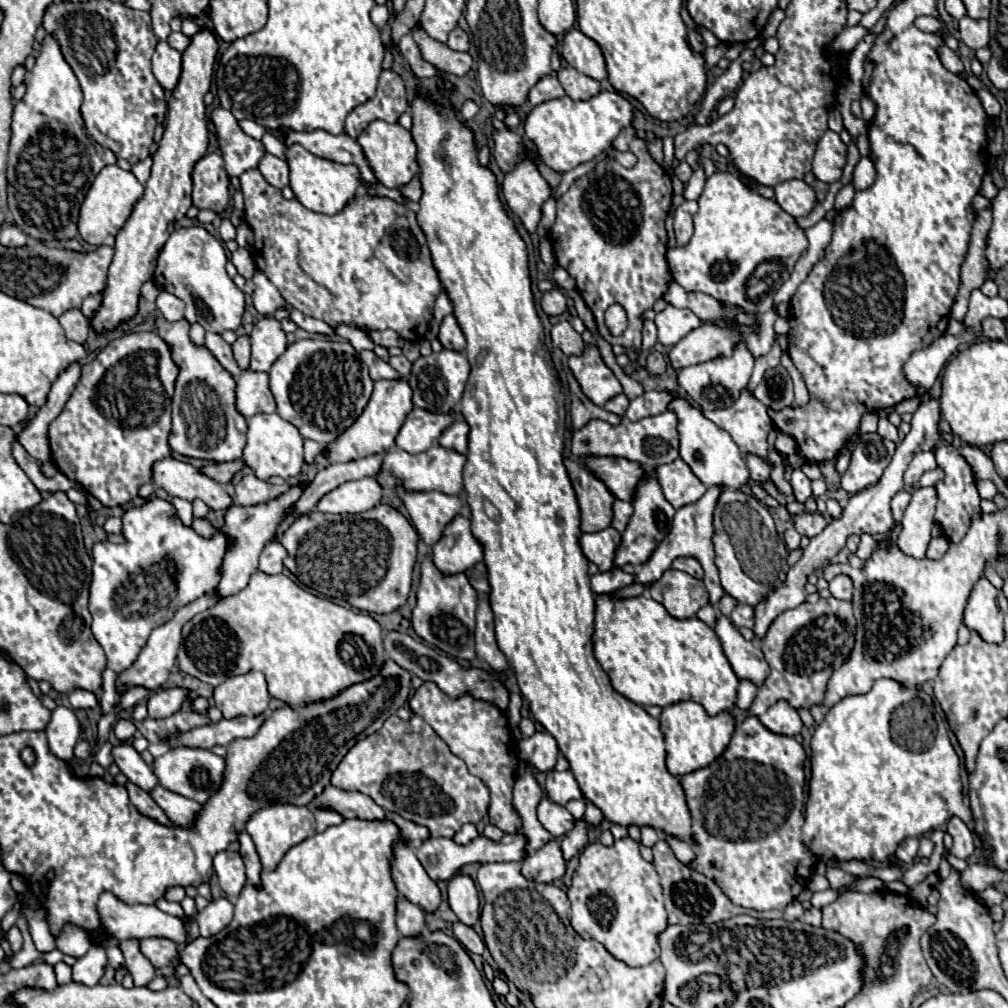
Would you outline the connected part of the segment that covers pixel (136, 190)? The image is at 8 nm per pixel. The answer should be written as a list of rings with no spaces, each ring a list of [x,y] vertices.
[[[106,165],[94,179],[92,187],[86,193],[86,199],[80,207],[80,221],[78,231],[80,237],[90,245],[114,245],[114,237],[126,223],[126,219],[132,213],[132,207],[142,197],[144,187],[138,183],[138,179],[130,173],[120,169],[118,165]]]

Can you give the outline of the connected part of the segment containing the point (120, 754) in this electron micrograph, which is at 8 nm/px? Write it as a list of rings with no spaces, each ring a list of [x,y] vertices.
[[[120,743],[114,747],[112,751],[114,755],[114,763],[120,767],[120,771],[132,781],[136,783],[140,789],[148,791],[154,789],[158,785],[158,777],[154,775],[152,767],[144,763],[144,759],[140,757],[140,753],[130,745],[130,743]]]

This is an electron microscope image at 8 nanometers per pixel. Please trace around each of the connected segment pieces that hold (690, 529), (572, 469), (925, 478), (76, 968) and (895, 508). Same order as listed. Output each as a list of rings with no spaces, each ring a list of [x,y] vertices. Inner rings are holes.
[[[706,489],[706,493],[696,501],[696,503],[690,503],[690,505],[684,505],[682,509],[676,511],[676,517],[674,517],[674,527],[670,531],[670,535],[656,547],[656,551],[652,553],[652,557],[640,565],[636,569],[636,583],[654,583],[662,577],[662,573],[666,569],[670,569],[672,561],[676,557],[696,557],[702,567],[704,567],[704,579],[708,579],[708,593],[710,593],[710,605],[716,607],[716,603],[722,599],[724,595],[724,589],[718,581],[718,569],[714,565],[714,547],[712,547],[712,535],[714,535],[714,527],[712,527],[712,515],[714,515],[714,505],[720,497],[722,489]]]
[[[568,457],[564,459],[564,465],[578,497],[582,513],[582,531],[594,533],[610,527],[612,503],[616,501],[616,497],[606,489],[606,485],[602,485],[602,481],[590,477],[590,469],[586,469],[586,465],[582,465],[580,461]]]
[[[936,467],[934,471],[930,471],[930,473],[924,473],[924,475],[922,475],[922,479],[918,481],[916,489],[918,489],[918,487],[928,487],[928,485],[934,485],[934,483],[938,483],[942,477],[944,477],[942,469],[938,469],[938,467]]]
[[[92,945],[90,951],[72,965],[72,981],[78,981],[82,985],[96,985],[106,965],[106,951],[100,945]]]
[[[900,491],[900,493],[894,495],[894,499],[892,499],[892,515],[894,515],[896,523],[902,519],[902,513],[906,511],[908,503],[910,503],[910,493],[908,491]]]

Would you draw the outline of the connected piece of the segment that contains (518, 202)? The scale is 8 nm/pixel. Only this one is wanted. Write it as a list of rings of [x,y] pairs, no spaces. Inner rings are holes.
[[[526,141],[526,147],[528,157],[522,163],[518,163],[514,171],[506,173],[502,193],[508,207],[522,219],[524,227],[530,233],[536,233],[542,217],[542,205],[552,197],[552,189],[534,165],[536,151],[532,143]]]

